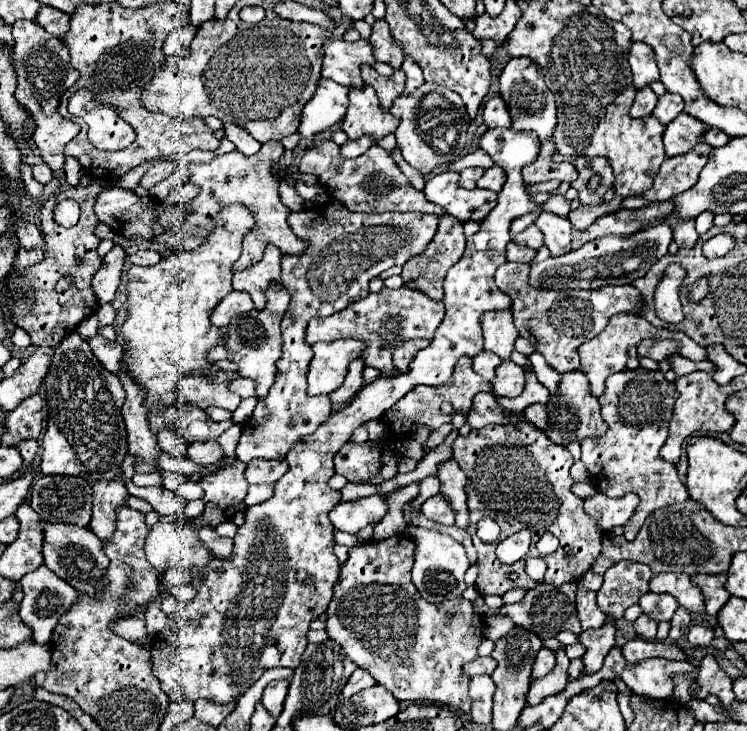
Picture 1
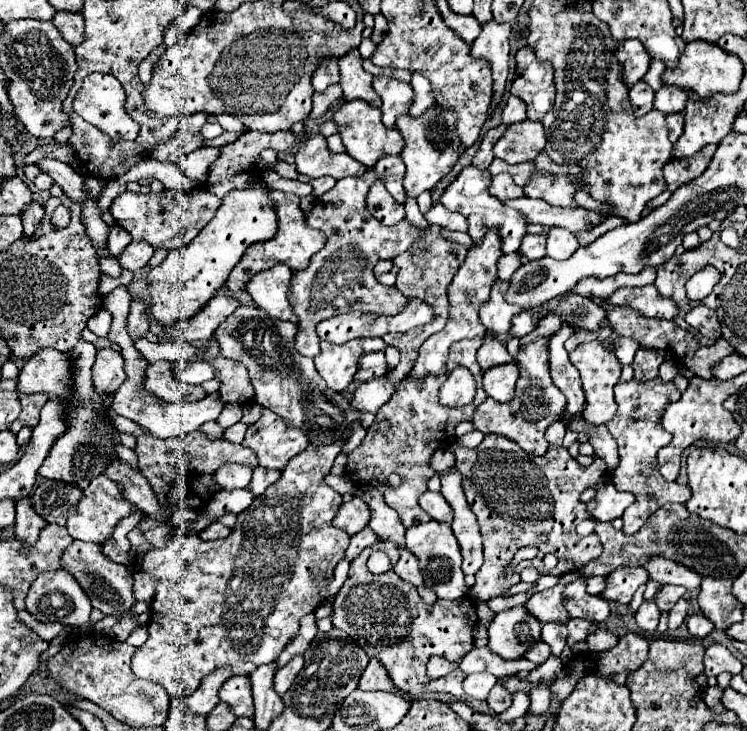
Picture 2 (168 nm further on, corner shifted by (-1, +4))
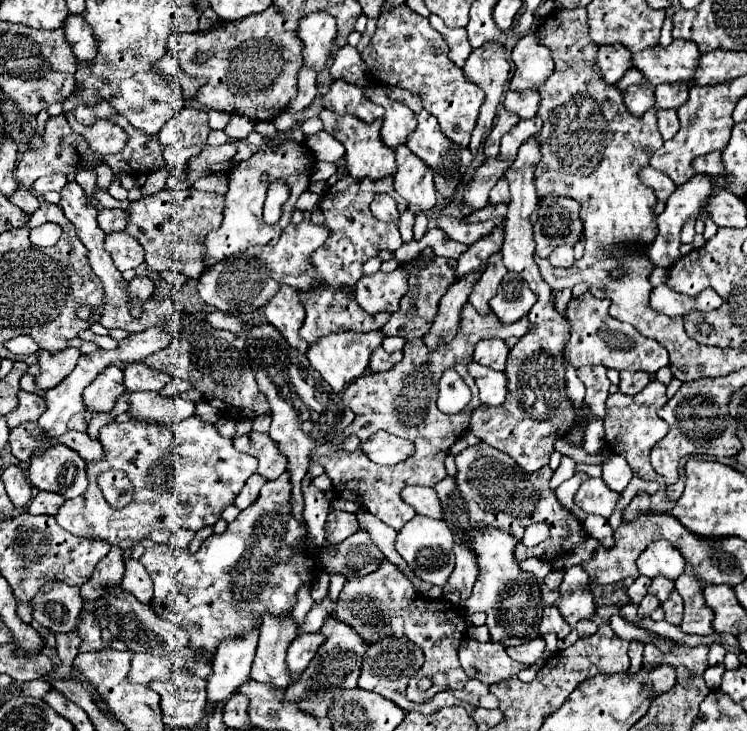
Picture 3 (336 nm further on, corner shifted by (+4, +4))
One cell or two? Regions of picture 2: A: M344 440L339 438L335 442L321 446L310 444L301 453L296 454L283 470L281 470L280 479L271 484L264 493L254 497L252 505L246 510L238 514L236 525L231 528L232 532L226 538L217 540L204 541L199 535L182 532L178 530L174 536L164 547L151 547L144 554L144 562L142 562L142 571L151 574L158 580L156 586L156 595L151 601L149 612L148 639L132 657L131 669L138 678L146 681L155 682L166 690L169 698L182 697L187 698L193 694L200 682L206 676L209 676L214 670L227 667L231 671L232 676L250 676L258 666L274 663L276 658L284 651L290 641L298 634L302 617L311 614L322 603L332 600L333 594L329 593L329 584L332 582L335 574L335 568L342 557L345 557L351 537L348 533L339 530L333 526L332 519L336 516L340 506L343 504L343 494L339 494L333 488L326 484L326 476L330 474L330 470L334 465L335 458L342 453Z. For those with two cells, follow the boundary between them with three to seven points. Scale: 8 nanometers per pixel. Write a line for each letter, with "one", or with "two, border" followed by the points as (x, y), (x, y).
A: one

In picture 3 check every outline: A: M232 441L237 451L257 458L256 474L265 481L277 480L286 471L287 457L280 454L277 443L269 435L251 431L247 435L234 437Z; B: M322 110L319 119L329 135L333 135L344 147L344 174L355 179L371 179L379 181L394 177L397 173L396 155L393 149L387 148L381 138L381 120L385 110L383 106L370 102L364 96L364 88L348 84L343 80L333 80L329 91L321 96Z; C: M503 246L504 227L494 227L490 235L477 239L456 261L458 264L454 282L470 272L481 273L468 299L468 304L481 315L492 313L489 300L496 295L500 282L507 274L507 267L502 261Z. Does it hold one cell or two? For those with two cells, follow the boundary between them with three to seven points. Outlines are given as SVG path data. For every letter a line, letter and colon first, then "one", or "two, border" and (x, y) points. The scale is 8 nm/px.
A: one
B: two, border (323, 109), (332, 109), (339, 116), (351, 113), (367, 123), (374, 119), (376, 120)
C: two, border (500, 252), (494, 253), (486, 261), (486, 267), (481, 273)

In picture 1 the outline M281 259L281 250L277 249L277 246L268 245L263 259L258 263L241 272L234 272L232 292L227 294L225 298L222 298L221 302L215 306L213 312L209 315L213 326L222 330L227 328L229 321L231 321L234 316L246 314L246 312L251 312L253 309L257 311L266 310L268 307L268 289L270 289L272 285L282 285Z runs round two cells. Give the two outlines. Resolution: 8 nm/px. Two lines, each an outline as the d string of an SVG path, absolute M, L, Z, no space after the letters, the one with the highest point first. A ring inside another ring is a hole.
M268 245L263 259L241 272L234 272L232 291L247 293L257 311L268 307L268 289L272 285L282 285L281 250L277 246Z
M232 291L215 306L213 312L209 315L209 319L211 319L213 326L222 330L227 328L229 321L234 316L246 314L246 312L251 312L253 309L254 304L250 301L247 293Z

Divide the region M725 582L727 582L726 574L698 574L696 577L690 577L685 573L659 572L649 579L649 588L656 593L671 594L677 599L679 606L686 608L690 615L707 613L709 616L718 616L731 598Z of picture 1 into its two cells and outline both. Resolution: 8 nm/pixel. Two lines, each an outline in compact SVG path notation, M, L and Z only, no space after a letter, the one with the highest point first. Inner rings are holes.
M659 572L649 579L650 591L671 594L677 599L679 606L686 608L690 615L704 614L705 605L701 589L685 573Z
M698 574L696 577L691 577L691 582L701 589L705 613L709 616L718 616L731 598L725 587L726 574Z

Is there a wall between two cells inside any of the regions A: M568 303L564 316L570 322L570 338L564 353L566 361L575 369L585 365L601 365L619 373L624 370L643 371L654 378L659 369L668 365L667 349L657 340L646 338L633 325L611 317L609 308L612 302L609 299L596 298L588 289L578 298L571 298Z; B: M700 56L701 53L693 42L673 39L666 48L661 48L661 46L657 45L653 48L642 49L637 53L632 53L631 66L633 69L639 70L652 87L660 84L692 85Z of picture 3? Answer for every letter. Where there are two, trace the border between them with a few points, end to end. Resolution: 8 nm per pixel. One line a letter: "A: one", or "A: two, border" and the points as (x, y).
A: one
B: one

